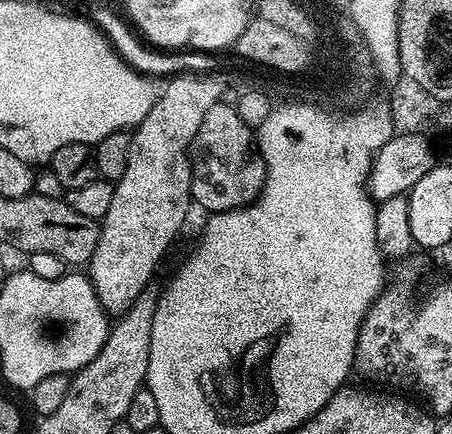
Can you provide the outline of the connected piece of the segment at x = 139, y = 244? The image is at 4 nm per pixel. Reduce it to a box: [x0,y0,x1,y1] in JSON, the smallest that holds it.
[89,74,242,315]

